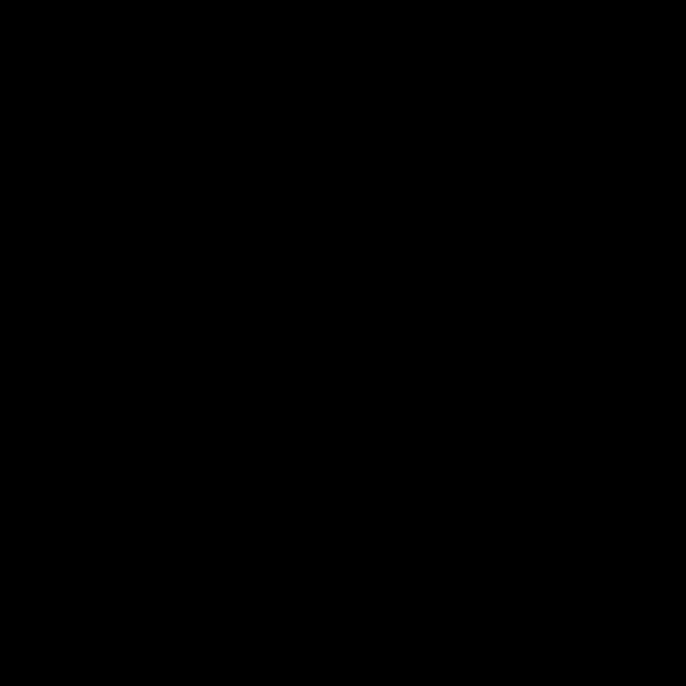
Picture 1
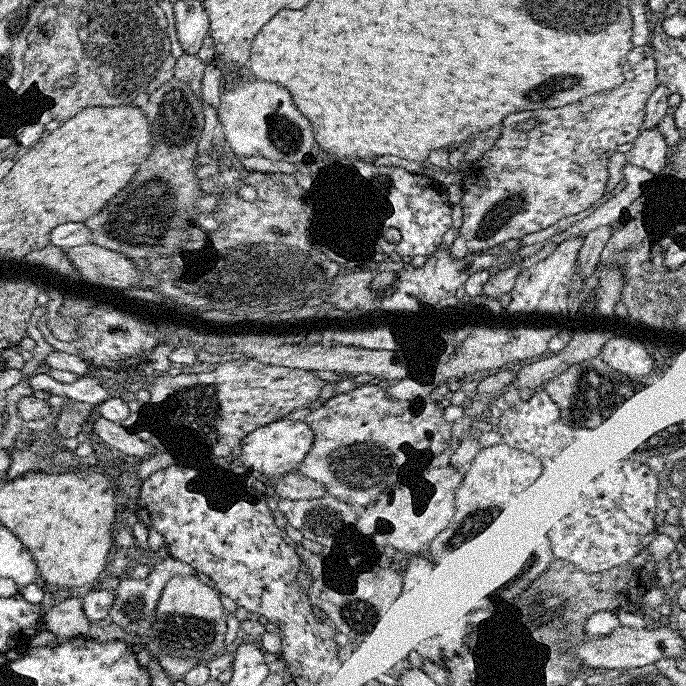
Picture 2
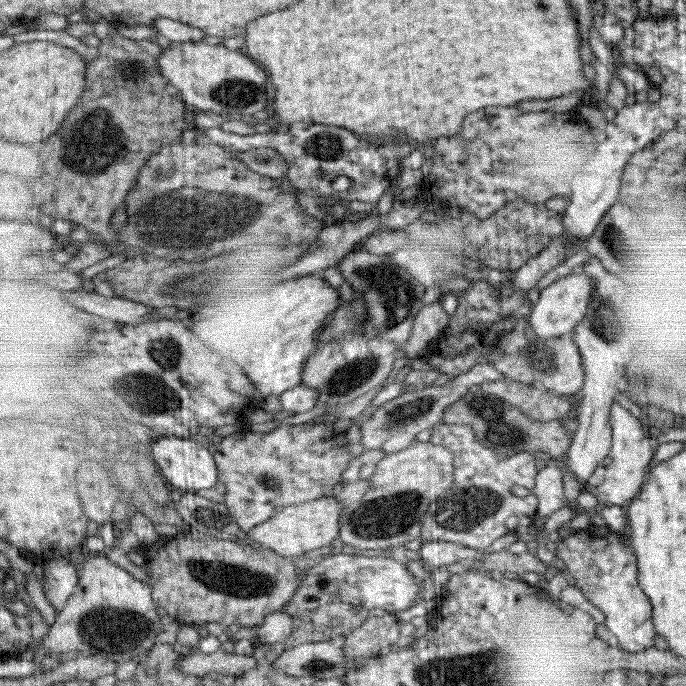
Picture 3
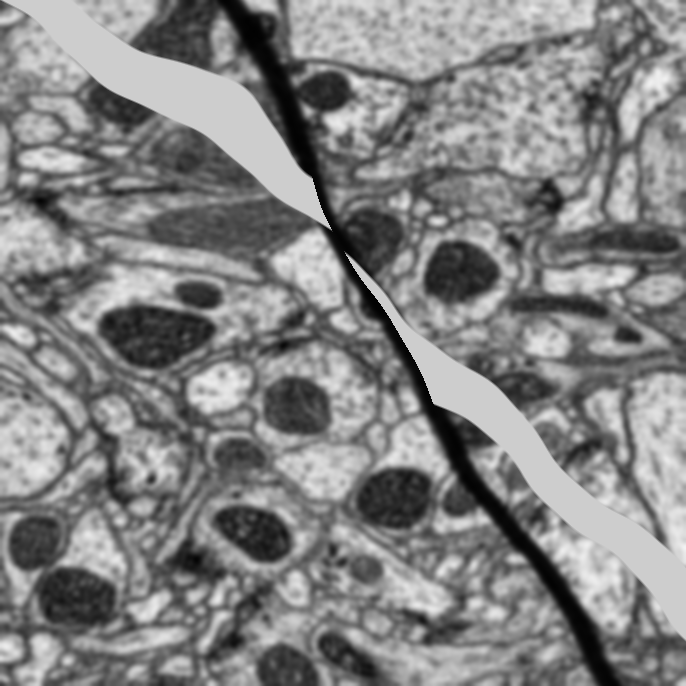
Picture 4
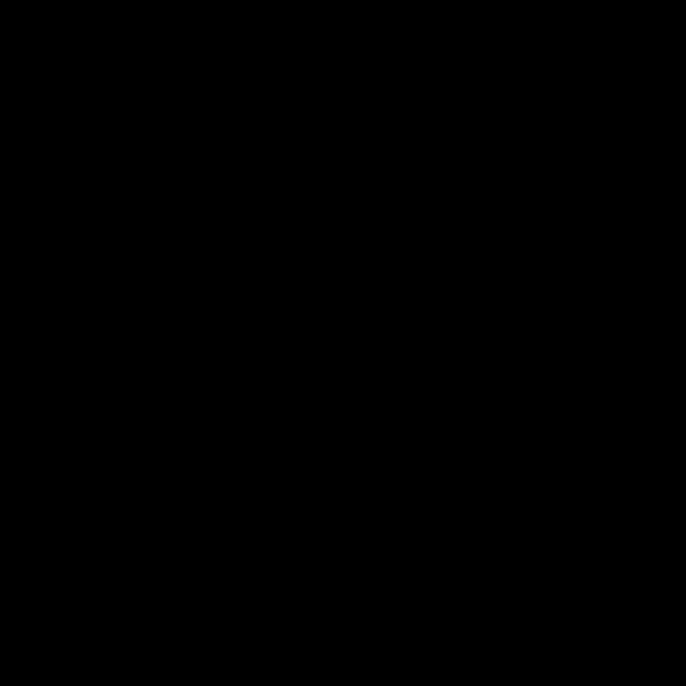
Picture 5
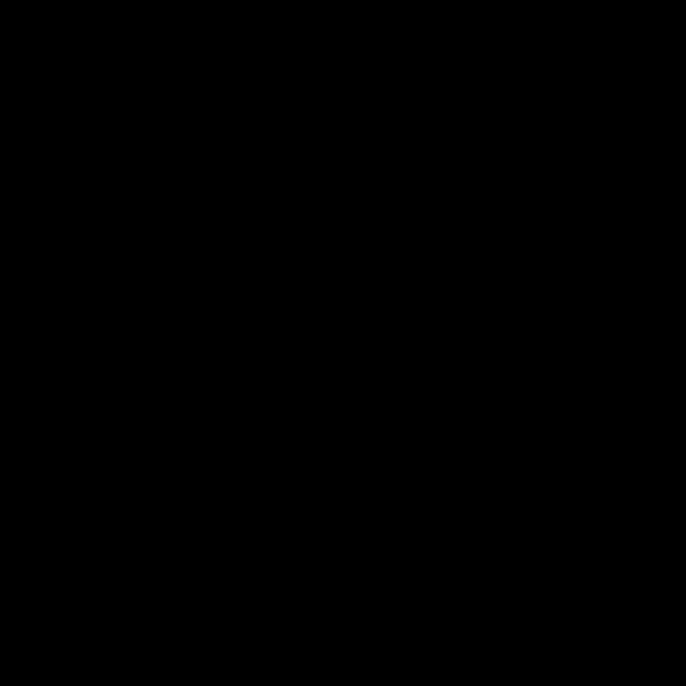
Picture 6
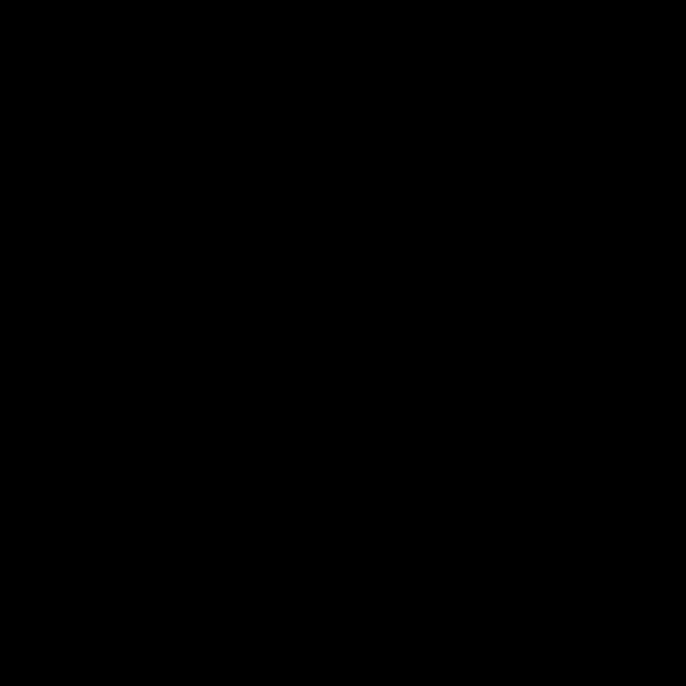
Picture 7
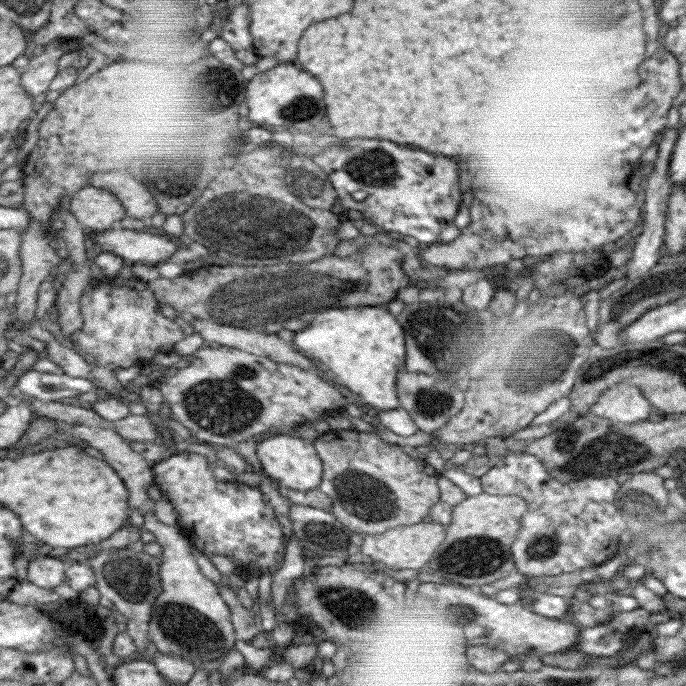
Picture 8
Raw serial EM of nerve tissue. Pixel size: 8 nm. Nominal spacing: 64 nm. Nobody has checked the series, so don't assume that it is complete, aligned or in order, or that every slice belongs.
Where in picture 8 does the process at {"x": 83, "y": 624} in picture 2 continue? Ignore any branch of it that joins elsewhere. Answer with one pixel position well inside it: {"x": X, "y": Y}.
{"x": 50, "y": 572}

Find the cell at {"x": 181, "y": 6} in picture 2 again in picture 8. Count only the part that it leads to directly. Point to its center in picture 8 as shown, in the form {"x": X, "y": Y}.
{"x": 237, "y": 34}

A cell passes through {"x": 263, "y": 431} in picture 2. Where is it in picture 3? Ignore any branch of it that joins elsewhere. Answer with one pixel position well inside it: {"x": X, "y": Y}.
{"x": 185, "y": 464}

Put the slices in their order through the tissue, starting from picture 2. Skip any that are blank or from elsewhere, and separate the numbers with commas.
2, 8, 4, 3

